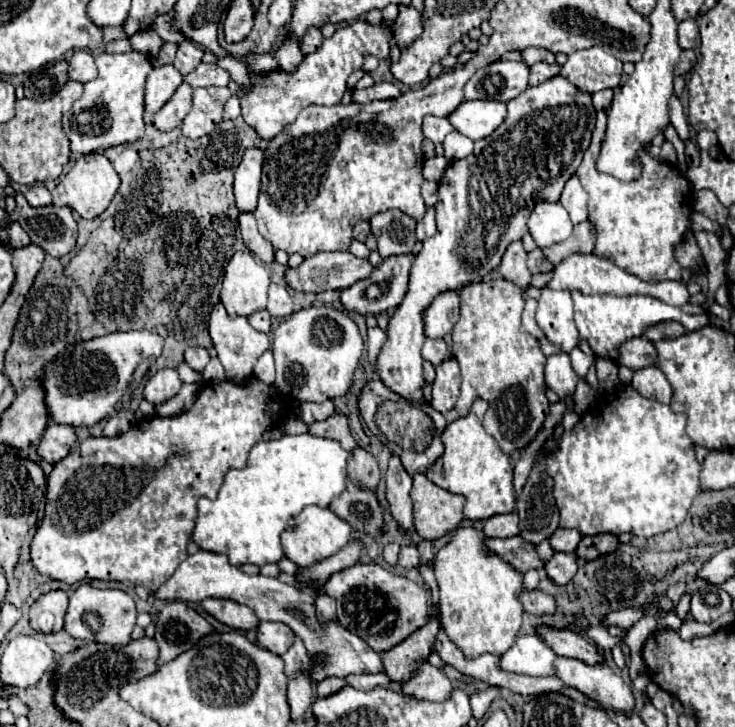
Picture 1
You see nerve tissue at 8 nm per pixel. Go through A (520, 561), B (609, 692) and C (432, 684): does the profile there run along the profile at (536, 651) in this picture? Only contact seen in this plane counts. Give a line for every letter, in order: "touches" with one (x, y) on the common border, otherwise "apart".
A: apart
B: touches (553, 666)
C: apart

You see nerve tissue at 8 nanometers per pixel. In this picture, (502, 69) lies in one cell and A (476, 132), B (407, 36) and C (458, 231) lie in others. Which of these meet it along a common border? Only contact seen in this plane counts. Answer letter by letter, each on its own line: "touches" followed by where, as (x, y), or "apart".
A: touches (485, 99)
B: apart
C: touches (518, 95)

